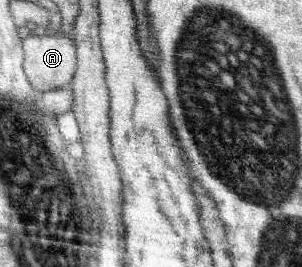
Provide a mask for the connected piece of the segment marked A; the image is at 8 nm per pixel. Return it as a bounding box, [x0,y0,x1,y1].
[22,35,76,94]

